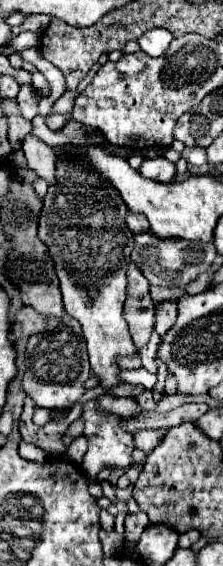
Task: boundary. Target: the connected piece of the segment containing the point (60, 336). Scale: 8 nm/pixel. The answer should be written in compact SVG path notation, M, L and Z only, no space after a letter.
M64 314L64 318L46 318L48 332L40 332L28 338L26 344L26 372L22 378L22 390L40 408L70 408L76 404L84 390L84 382L90 378L88 352L84 346L82 328L76 318Z

